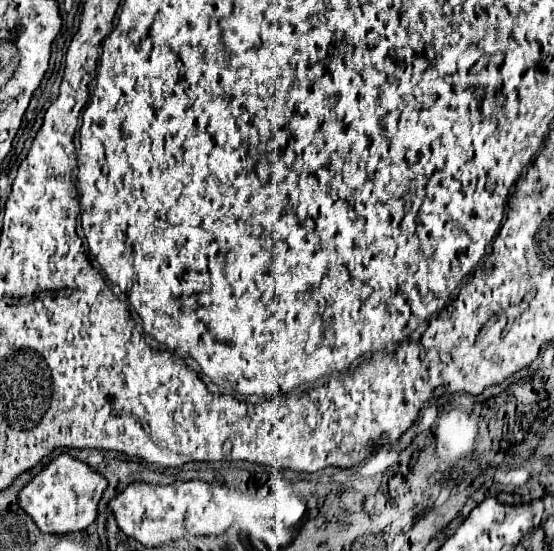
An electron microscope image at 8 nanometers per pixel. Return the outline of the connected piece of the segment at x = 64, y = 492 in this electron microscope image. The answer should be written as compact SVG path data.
M59 455L43 467L33 481L19 491L19 507L35 521L43 533L73 533L89 527L97 515L97 505L107 487L107 479L87 463L71 455Z

